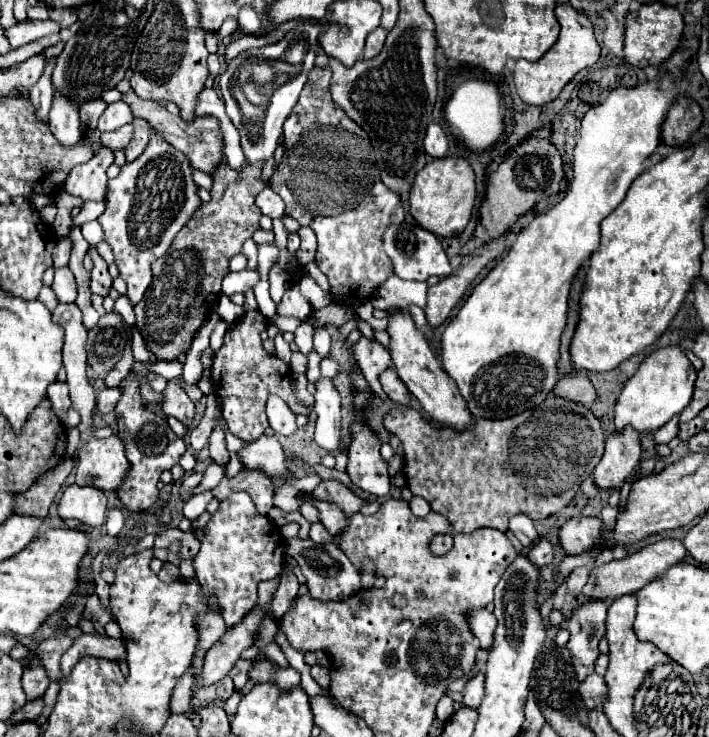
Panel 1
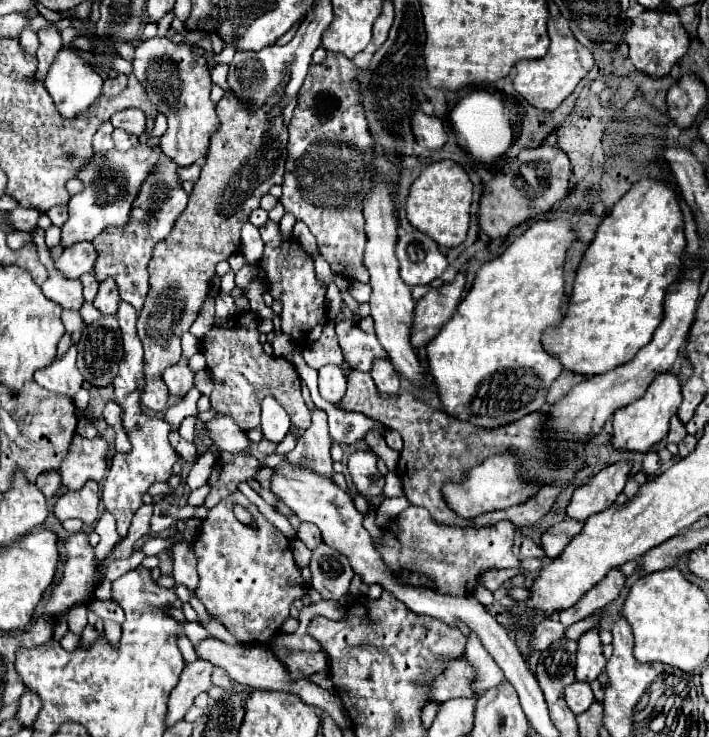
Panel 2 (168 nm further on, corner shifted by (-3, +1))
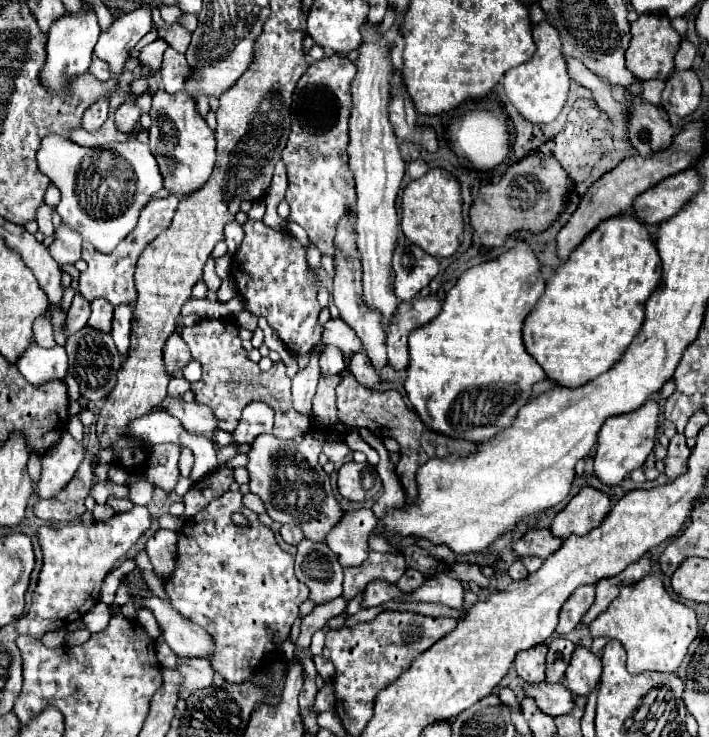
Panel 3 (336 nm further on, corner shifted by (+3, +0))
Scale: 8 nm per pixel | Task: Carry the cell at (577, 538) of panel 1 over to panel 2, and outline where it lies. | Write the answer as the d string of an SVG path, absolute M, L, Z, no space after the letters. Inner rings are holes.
M571 517L553 525L541 537L541 547L545 549L545 555L549 559L557 559L563 553L563 549L571 543L571 539L581 531L583 531L583 521L577 521L577 519L571 519Z

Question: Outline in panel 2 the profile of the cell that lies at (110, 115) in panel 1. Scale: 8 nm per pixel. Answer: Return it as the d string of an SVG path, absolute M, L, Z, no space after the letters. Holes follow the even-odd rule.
M123 109L111 117L113 127L129 131L133 135L141 135L145 131L145 115L141 109Z

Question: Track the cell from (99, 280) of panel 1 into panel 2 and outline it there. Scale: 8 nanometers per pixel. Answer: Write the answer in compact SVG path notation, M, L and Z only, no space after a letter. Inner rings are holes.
M105 279L105 281L99 285L99 291L97 291L97 297L95 297L93 305L95 305L103 315L115 315L115 313L117 313L119 291L117 291L113 279Z

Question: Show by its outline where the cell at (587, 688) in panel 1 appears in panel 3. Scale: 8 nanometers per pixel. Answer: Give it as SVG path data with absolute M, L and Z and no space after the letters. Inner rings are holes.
M525 682L523 692L527 698L533 698L537 708L549 716L561 716L573 710L573 692L563 684L551 682Z

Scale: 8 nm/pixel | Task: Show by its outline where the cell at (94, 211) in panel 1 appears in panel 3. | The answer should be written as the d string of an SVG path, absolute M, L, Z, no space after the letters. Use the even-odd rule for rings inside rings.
M49 134L37 150L37 166L61 192L57 214L63 224L77 230L101 252L111 252L135 228L141 208L163 188L163 178L155 156L149 152L149 144L137 140L83 148L65 136Z

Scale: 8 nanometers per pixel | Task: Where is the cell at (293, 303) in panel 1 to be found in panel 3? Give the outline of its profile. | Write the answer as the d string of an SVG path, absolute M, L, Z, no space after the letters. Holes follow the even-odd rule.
M247 220L243 224L245 238L233 256L231 276L247 312L265 316L279 340L293 354L307 354L321 340L319 324L321 306L317 302L317 286L307 278L305 248L289 230L273 230L263 220Z

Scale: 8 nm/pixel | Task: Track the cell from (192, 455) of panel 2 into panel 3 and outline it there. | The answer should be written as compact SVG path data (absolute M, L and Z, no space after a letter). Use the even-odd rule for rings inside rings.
M155 444L151 446L149 458L145 462L145 478L157 488L163 488L165 492L173 492L179 470L177 462L181 456L181 448L177 444Z

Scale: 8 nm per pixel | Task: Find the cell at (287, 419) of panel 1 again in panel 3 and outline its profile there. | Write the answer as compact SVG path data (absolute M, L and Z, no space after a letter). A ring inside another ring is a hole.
M249 402L243 408L243 416L233 430L233 444L249 444L263 432L273 430L273 410L263 402Z

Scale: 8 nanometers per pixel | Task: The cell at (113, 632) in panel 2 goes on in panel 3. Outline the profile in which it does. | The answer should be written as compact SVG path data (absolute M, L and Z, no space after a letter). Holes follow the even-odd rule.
M99 602L99 604L95 604L81 620L83 620L85 628L87 628L91 634L101 632L101 630L109 624L109 606L103 604L103 602Z

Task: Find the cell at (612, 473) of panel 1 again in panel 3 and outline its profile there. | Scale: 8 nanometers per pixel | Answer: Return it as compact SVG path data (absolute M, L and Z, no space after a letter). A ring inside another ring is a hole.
M583 488L571 502L555 516L551 524L551 534L565 540L567 536L585 536L597 528L603 518L609 514L611 502L609 496L595 488Z

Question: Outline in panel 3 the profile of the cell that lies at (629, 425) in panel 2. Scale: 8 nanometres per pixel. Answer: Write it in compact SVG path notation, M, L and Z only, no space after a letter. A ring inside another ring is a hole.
M655 400L645 402L641 408L629 414L607 418L599 430L597 450L595 450L595 476L605 486L619 486L635 468L643 468L647 456L653 452L657 430L659 430L659 404Z

